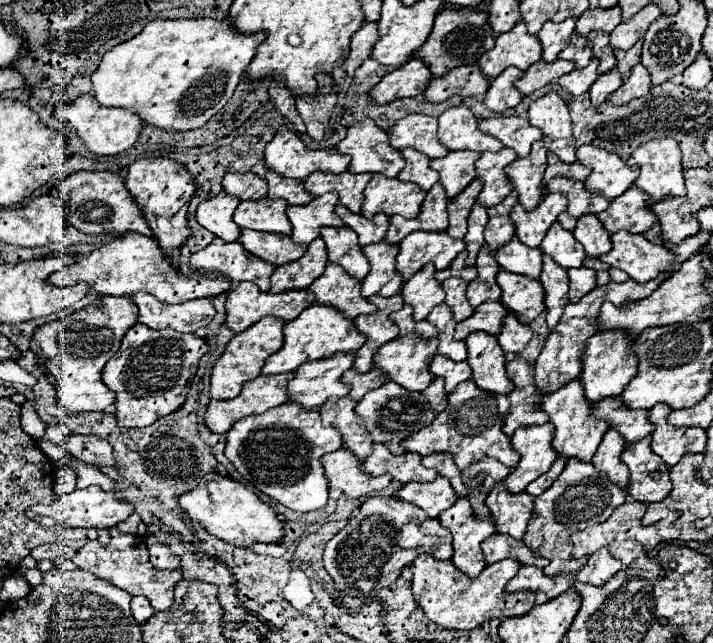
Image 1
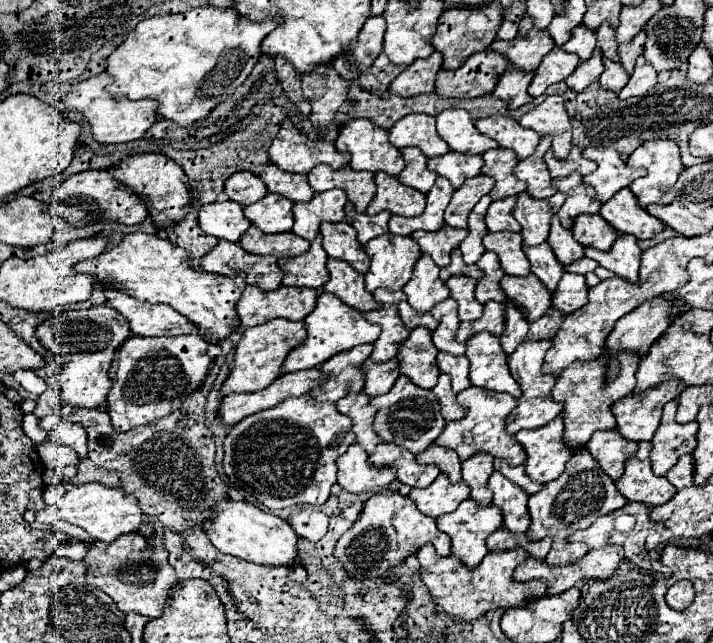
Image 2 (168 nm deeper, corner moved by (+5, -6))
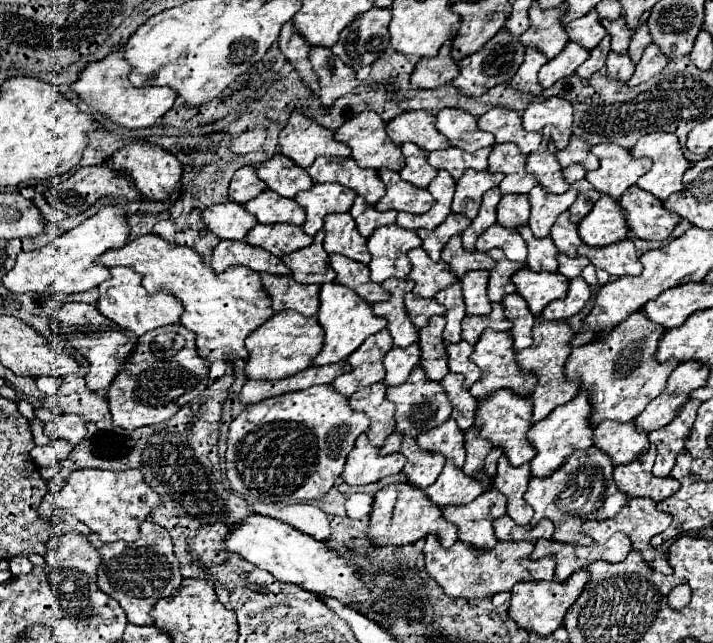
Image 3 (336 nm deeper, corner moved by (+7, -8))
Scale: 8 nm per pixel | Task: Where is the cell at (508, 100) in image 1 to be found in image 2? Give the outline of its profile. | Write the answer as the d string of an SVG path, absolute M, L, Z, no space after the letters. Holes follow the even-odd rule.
M509 68L497 82L493 96L507 102L509 108L519 108L527 102L531 102L533 98L527 94L527 86L531 82L533 74L529 72L513 72L513 68Z

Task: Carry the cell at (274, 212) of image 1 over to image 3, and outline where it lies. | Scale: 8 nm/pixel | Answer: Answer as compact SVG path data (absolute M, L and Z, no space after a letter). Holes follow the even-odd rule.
M263 190L257 198L249 200L245 208L255 214L261 224L287 222L301 226L305 222L305 210L295 200L283 198L273 190Z

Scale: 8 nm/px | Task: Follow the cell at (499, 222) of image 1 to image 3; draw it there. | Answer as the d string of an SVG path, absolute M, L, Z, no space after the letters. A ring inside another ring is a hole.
M507 194L497 206L497 222L501 226L517 228L529 218L529 196L527 194Z

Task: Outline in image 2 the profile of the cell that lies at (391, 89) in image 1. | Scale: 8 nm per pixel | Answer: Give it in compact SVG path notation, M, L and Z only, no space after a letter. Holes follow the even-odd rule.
M433 52L425 60L415 60L391 82L389 90L403 98L433 92L435 74L441 70L441 62L443 62L443 56L439 52Z

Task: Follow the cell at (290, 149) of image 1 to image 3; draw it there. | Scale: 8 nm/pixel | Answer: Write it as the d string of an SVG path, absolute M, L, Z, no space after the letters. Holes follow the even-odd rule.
M293 112L279 136L281 154L291 158L297 166L309 168L317 156L349 156L351 148L333 138L333 132L315 120Z

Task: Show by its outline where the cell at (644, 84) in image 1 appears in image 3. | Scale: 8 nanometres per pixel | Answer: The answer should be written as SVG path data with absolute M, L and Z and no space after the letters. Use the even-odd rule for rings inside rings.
M649 44L643 52L643 58L639 60L635 74L629 78L629 86L637 86L641 82L647 82L649 78L653 78L655 74L659 74L659 70L663 70L667 66L669 58L659 50L657 44Z

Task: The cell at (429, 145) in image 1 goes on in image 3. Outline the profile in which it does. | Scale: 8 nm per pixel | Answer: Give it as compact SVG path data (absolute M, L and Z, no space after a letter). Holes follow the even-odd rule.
M411 110L395 116L387 124L387 134L399 146L413 142L425 152L443 150L449 146L449 140L435 128L435 116L425 110Z

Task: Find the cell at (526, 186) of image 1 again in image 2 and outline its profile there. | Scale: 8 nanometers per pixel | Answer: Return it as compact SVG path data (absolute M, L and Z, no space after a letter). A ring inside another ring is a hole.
M543 136L537 150L529 158L521 160L513 170L513 174L527 184L525 192L537 200L549 198L557 192L551 186L551 176L549 176L549 170L545 168L545 162L543 162L545 152L551 148L551 140L553 140L553 136Z

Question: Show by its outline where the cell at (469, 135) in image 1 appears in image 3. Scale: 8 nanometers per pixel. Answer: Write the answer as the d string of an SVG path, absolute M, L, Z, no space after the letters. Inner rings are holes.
M445 108L437 114L437 130L447 136L447 140L463 150L475 152L485 146L493 146L493 134L477 128L477 118L459 108Z

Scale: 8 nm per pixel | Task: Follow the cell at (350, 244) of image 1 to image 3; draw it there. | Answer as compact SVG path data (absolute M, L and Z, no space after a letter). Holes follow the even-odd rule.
M349 212L343 214L327 214L325 216L325 252L343 254L351 260L359 260L363 264L371 262L371 254L367 250L367 238L357 232L357 226Z

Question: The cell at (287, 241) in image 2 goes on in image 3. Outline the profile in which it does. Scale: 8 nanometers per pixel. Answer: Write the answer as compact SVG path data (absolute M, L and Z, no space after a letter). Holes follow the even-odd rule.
M257 224L247 236L245 242L251 246L259 246L269 250L275 256L285 256L291 254L299 248L305 248L313 242L313 236L307 236L301 226L291 226L291 224Z

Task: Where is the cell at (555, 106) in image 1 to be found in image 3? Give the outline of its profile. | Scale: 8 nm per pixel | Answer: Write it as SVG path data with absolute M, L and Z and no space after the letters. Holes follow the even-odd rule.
M551 96L545 102L531 102L523 112L523 128L529 132L539 132L547 124L553 128L551 138L557 150L567 146L573 124L571 104L559 96Z

